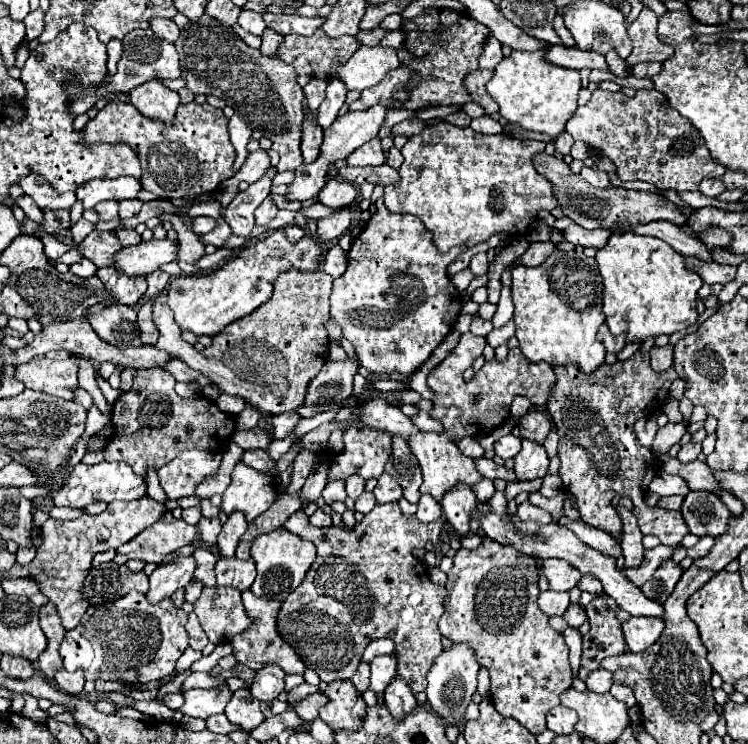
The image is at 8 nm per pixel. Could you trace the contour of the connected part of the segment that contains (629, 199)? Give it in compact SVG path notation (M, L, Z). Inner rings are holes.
M546 153L536 155L534 167L536 167L536 171L544 173L548 177L548 181L554 183L554 193L558 197L558 205L564 209L564 215L574 219L584 229L598 229L598 227L608 229L614 223L628 221L634 225L634 223L650 223L650 221L658 221L658 219L670 221L678 227L686 223L686 215L682 211L678 211L678 207L674 203L668 203L660 195L642 193L642 191L626 191L622 187L610 187L610 189L592 187L580 175L574 175L570 171L570 167L562 159L556 159L554 155L546 155Z

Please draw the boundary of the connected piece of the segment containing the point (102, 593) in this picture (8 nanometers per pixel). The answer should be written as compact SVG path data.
M112 561L92 567L82 583L82 595L88 603L110 603L124 597L130 591L148 591L148 577L140 573L130 573L126 565L116 565Z

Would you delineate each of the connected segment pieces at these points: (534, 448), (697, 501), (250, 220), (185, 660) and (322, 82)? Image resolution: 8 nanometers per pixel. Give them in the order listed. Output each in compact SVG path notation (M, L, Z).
M522 439L522 449L514 457L514 473L518 479L538 479L548 473L548 457L540 443Z
M690 491L682 503L680 513L686 519L690 533L698 537L722 535L728 527L728 519L732 519L732 513L722 503L722 499L710 491Z
M272 167L260 181L252 183L246 191L240 191L230 201L230 205L224 209L224 219L232 227L234 235L250 237L250 231L255 226L254 211L268 197L270 179L272 179L274 173L276 173L276 169Z
M186 649L184 651L184 655L178 659L178 663L176 663L176 671L178 673L182 673L182 671L186 671L194 661L198 661L202 657L202 653L200 651L194 651L194 649Z
M312 77L310 83L304 87L304 97L306 97L306 107L310 113L314 113L320 103L324 101L324 91L326 91L326 85L328 81L326 79L318 79L318 77Z

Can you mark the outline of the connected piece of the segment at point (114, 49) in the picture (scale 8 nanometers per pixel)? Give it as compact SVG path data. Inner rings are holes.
M112 39L106 43L106 49L108 49L108 73L116 73L116 65L118 65L118 59L120 59L120 51L122 51L122 45L118 39Z

